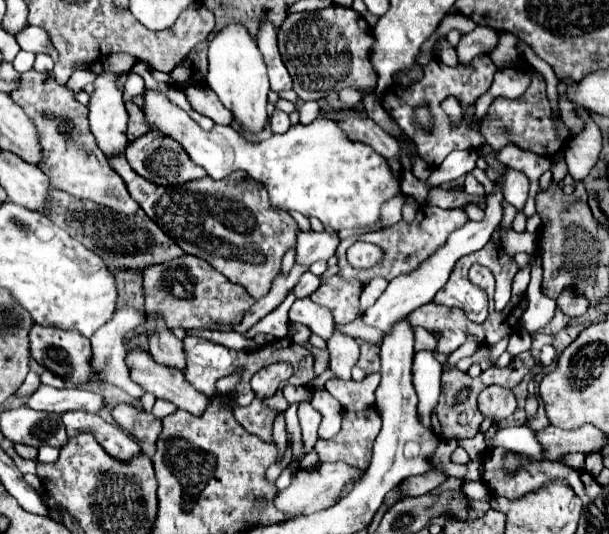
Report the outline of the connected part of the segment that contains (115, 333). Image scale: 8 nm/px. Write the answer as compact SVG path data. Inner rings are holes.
M124 307L124 309L118 309L116 315L106 323L102 325L92 337L90 337L90 343L92 343L92 359L90 359L90 365L92 369L96 371L98 379L102 383L110 383L114 387L120 387L122 391L126 391L128 395L132 395L134 399L138 399L140 395L144 395L144 389L140 389L140 385L132 383L130 377L128 377L128 367L124 363L124 357L126 357L126 347L122 343L122 337L128 333L128 329L134 329L138 323L146 321L146 315L132 309L132 307Z

